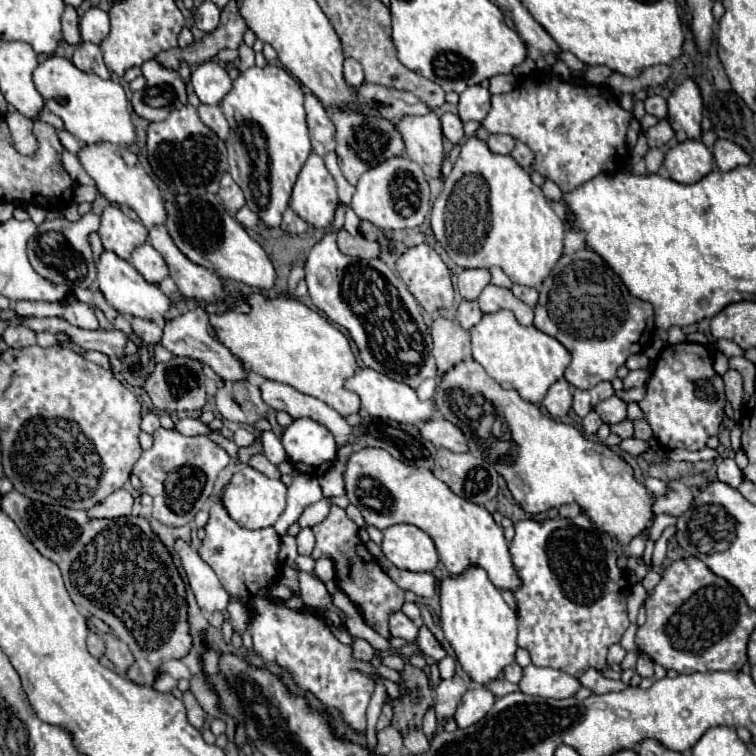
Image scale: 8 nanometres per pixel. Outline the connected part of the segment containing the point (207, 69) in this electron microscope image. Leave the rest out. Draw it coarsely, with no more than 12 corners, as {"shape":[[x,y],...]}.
{"shape":[[206,61],[192,71],[202,103],[218,105],[232,89],[220,63]]}

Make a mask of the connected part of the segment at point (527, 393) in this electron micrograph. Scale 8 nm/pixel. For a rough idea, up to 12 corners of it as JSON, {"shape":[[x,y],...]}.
{"shape":[[512,311],[484,315],[472,355],[504,389],[540,403],[572,359]]}

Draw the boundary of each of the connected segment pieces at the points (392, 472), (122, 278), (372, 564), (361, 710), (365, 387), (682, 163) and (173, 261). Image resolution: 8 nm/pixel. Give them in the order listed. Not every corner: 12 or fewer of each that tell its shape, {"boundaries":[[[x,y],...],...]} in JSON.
{"boundaries":[[[364,447],[346,495],[366,527],[428,533],[450,575],[518,591],[502,527],[430,469]],[[100,255],[98,287],[116,311],[168,319],[170,299],[128,261]],[[342,507],[312,527],[314,559],[336,561],[340,589],[390,639],[404,589],[382,571]],[[216,499],[198,547],[254,651],[366,731],[376,667],[270,595],[280,535]],[[360,369],[346,387],[374,417],[422,425],[434,399],[374,369]],[[682,141],[664,165],[678,183],[696,183],[714,169],[702,141]],[[164,225],[150,245],[164,257],[182,295],[226,301],[218,275],[186,259]]]}

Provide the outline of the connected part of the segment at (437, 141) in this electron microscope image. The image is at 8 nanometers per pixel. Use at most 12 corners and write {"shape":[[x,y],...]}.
{"shape":[[404,115],[406,157],[426,179],[440,177],[444,135],[438,115]]}

